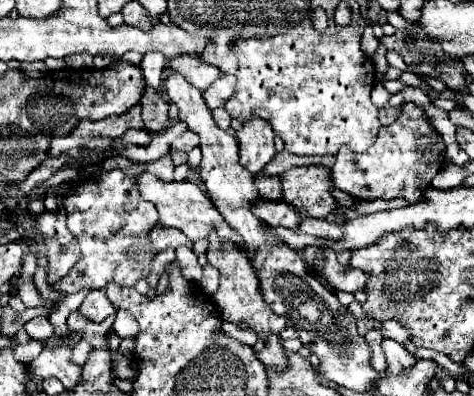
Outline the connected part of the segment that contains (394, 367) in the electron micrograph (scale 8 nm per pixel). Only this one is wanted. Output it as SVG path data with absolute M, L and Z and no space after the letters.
M383 339L381 347L383 347L383 353L389 363L389 367L387 367L389 373L401 373L405 369L411 369L417 363L417 359L403 345L399 345L393 339Z

